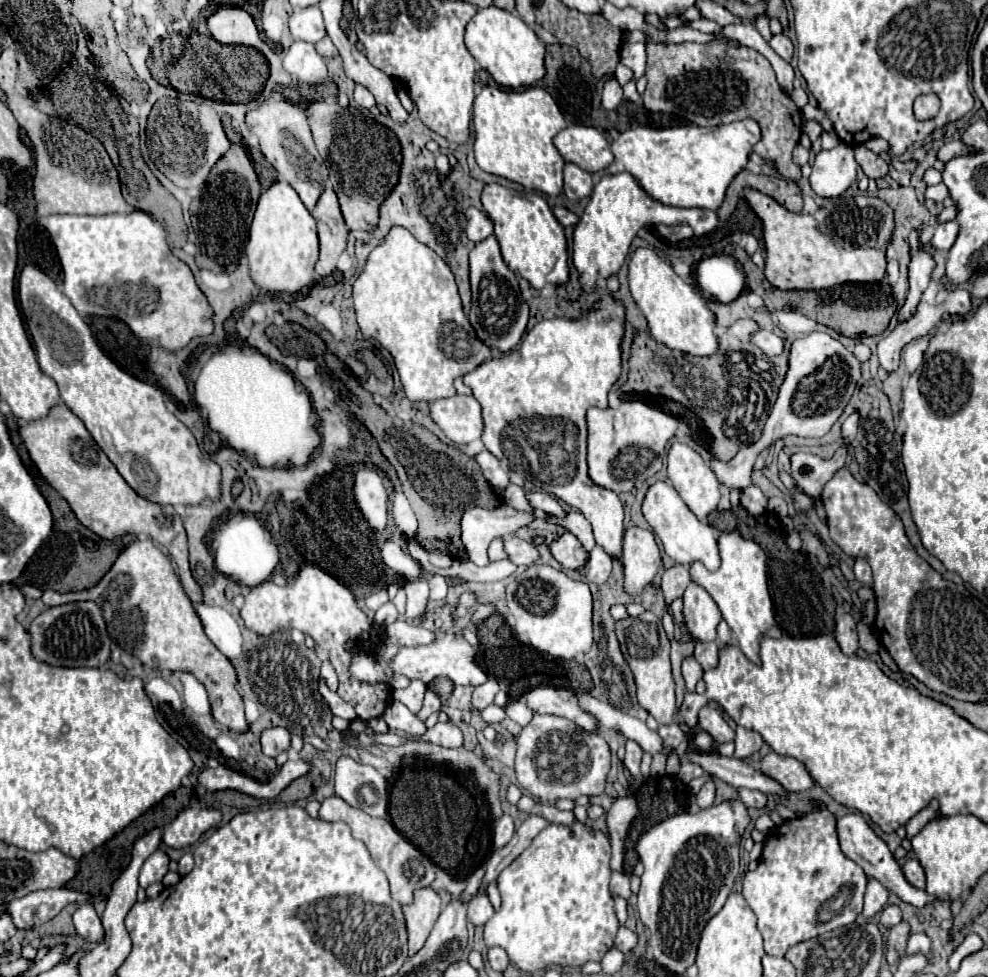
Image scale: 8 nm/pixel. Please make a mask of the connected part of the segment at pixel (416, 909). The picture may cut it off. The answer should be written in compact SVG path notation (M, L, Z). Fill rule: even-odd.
M431 887L415 891L415 901L403 907L407 933L409 933L409 957L413 957L429 937L441 911L441 897Z

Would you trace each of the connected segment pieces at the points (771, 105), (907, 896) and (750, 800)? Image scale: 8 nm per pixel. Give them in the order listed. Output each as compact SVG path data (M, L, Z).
M723 39L709 43L655 45L647 43L647 89L643 93L645 109L675 113L701 127L725 125L741 119L753 119L761 127L761 141L753 151L773 163L775 171L791 181L801 179L801 167L793 161L793 147L799 143L803 117L799 107L775 79L771 63L755 49L735 47Z
M847 813L847 815L839 817L839 819L837 819L837 833L839 833L839 844L841 849L843 849L843 853L845 853L849 859L853 859L853 861L865 871L867 877L873 877L873 879L881 881L881 883L883 883L889 891L893 891L901 901L905 901L905 903L909 903L909 905L913 905L913 907L919 907L919 909L923 909L923 907L927 907L927 905L933 905L933 903L937 901L935 895L931 895L931 893L927 893L927 891L923 891L923 889L915 889L915 887L905 879L905 875L903 875L899 863L897 863L895 857L891 855L887 843L867 825L867 821L865 821L859 813Z
M739 787L737 789L739 793L739 799L747 805L747 807L757 807L757 809L763 809L767 805L767 797L761 793L761 791L753 791L753 789L745 789L745 787Z

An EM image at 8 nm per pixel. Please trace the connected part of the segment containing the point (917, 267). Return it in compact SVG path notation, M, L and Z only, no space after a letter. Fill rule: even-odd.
M917 231L911 233L909 245L911 245L911 253L913 253L913 259L909 263L909 293L907 293L905 305L899 311L899 321L905 321L915 313L919 297L925 291L925 287L929 285L931 271L935 267L935 261L931 259L931 255L923 253L919 249L919 233Z

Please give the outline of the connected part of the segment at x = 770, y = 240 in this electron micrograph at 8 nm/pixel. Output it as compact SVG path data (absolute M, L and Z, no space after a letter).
M747 187L745 197L763 223L765 277L777 289L827 289L845 281L881 281L885 245L893 231L893 211L877 197L839 197L835 207L817 213L793 213L773 197Z

